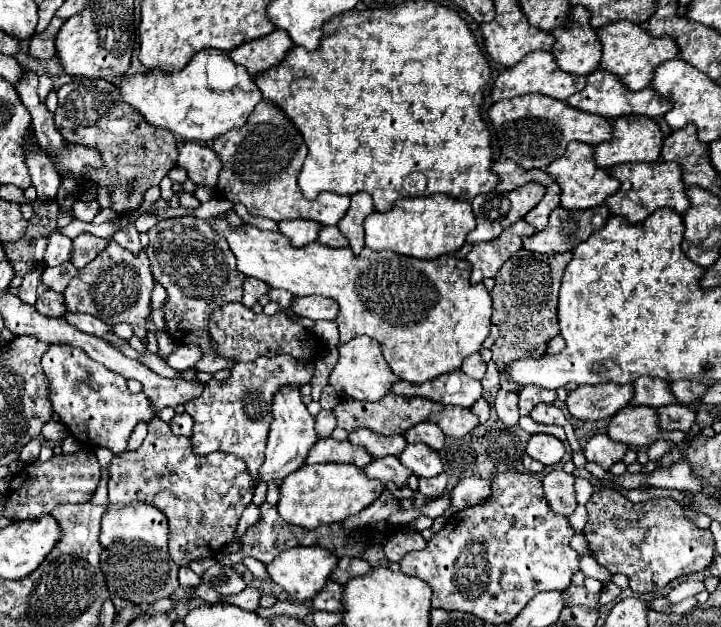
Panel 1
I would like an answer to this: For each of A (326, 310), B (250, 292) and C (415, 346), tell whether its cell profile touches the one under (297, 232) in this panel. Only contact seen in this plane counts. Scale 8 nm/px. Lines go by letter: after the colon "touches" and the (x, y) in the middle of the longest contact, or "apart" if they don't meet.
A: apart
B: apart
C: touches (292, 243)

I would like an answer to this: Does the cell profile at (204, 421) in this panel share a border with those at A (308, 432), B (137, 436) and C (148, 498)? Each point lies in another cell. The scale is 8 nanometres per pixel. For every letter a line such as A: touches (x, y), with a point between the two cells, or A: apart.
A: touches (270, 425)
B: apart
C: touches (224, 452)

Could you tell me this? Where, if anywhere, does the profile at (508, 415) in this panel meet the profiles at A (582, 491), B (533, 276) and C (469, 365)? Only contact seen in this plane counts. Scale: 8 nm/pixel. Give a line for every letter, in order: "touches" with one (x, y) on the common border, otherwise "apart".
A: apart
B: touches (509, 391)
C: apart

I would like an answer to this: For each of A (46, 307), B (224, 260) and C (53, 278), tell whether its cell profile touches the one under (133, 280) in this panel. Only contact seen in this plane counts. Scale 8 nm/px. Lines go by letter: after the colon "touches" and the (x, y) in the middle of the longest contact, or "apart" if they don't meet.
A: touches (64, 301)
B: touches (149, 264)
C: touches (71, 280)

